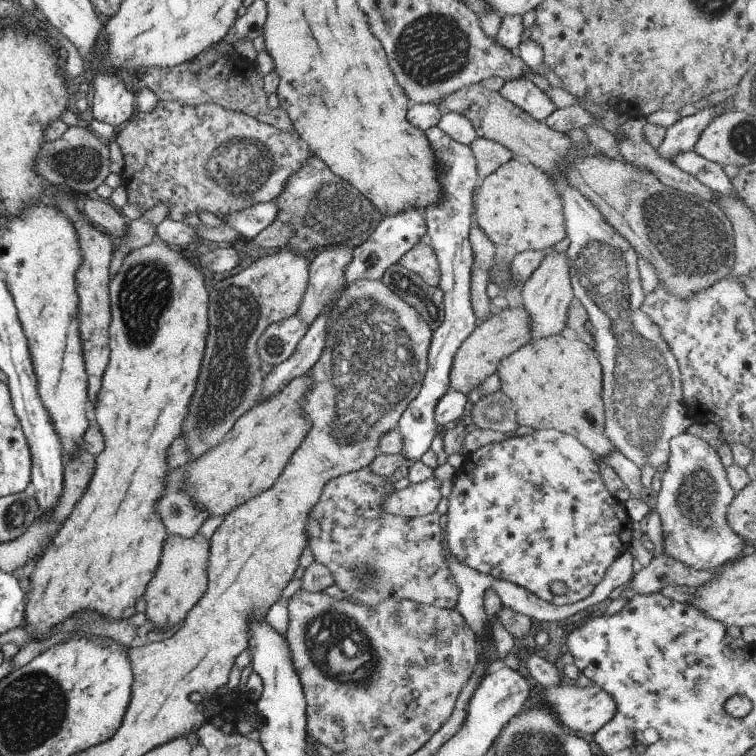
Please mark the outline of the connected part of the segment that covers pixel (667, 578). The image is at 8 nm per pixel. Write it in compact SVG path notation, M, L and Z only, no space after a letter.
M663 553L651 559L645 568L635 568L628 582L635 594L647 596L660 593L665 586L687 586L694 589L703 586L715 576L713 571L696 571Z

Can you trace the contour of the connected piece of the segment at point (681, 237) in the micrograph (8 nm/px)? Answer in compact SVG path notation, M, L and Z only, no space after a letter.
M480 83L459 88L451 94L447 94L443 100L439 100L439 107L443 112L456 112L464 116L471 123L476 138L486 138L505 146L511 152L511 156L524 156L529 164L540 168L550 176L561 174L565 178L567 186L581 192L583 198L589 200L601 212L605 222L619 236L627 240L636 256L651 264L651 268L657 275L658 284L665 289L665 292L687 300L687 298L695 296L699 290L707 290L717 280L731 276L731 266L735 260L733 231L726 216L711 202L700 200L697 195L693 196L669 188L661 184L653 173L627 164L618 158L610 159L599 152L593 156L571 158L569 148L573 142L568 136L555 132L543 122L531 118L512 102L505 100L497 91L483 88Z

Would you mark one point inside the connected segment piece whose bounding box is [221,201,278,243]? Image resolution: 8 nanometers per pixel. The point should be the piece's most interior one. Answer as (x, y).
(249, 222)

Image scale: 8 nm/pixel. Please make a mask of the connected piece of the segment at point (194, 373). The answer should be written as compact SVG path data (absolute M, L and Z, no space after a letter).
M153 238L150 244L133 249L129 251L123 258L120 268L115 275L110 276L108 282L108 297L110 306L110 323L108 328L108 363L103 371L101 377L101 388L97 392L97 398L95 398L94 416L95 422L103 436L105 446L103 450L95 457L94 471L83 496L79 498L73 510L69 513L69 516L65 519L65 522L61 524L61 528L53 535L49 544L45 547L45 550L36 558L33 565L30 566L30 570L27 575L27 591L24 594L24 623L22 628L30 634L33 634L31 639L33 642L41 642L45 638L49 638L49 631L56 624L62 622L66 618L73 618L78 612L89 610L99 615L99 621L113 622L113 620L119 620L119 618L129 618L135 614L135 602L137 598L141 597L144 593L145 587L153 572L158 565L158 560L163 548L163 540L167 536L161 520L159 520L159 514L153 510L153 506L157 504L157 500L163 496L165 490L165 478L167 478L167 458L165 458L165 452L169 448L169 444L181 435L181 426L183 426L183 418L185 418L185 412L187 412L187 406L189 406L189 400L191 400L191 394L193 394L194 386L199 374L199 368L201 366L201 359L204 353L205 337L208 331L208 298L209 294L205 290L205 284L203 282L203 274L201 268L197 265L190 263L187 260L181 250L170 250L164 242Z

